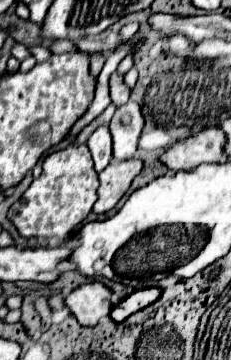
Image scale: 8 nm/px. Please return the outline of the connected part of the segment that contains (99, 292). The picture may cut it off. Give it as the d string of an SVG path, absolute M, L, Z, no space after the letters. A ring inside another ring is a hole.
M87 282L65 296L65 306L81 326L95 326L111 312L111 290L101 282Z

